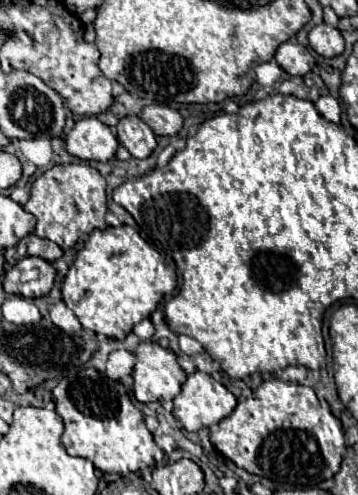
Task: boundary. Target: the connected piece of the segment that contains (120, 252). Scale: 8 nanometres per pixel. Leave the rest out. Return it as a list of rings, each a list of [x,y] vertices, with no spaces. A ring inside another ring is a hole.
[[[130,226],[120,228],[106,228],[106,230],[94,230],[90,238],[86,240],[86,246],[78,252],[72,268],[68,270],[62,286],[62,300],[66,306],[76,314],[80,324],[86,330],[92,330],[96,334],[104,334],[114,340],[124,340],[134,324],[148,318],[160,300],[170,294],[176,288],[176,272],[174,268],[166,266],[160,258],[160,254]]]

